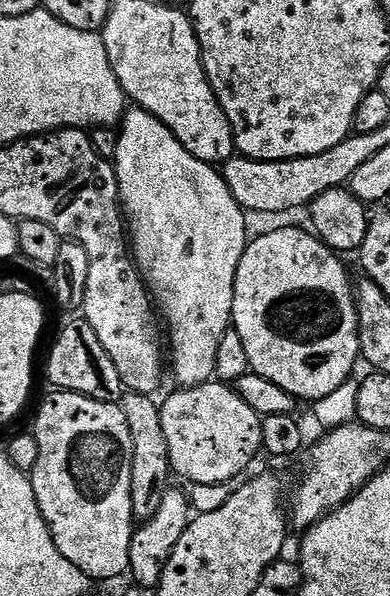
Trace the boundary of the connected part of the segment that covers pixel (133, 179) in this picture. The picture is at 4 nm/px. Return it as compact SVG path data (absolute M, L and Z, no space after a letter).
M137 107L127 108L126 114L122 116L120 128L117 130L118 142L116 143L116 155L113 159L114 174L118 180L118 199L122 206L125 224L128 226L128 241L132 246L132 256L134 264L138 267L143 281L146 282L147 290L156 302L157 308L166 316L166 321L170 324L170 341L168 337L168 349L174 352L174 377L182 387L192 385L204 385L214 377L214 368L216 367L216 347L220 347L220 339L232 327L232 299L234 298L234 280L236 271L240 267L240 259L244 255L248 244L246 237L247 214L238 206L232 191L228 191L228 183L222 177L221 172L215 166L196 160L184 147L180 147L180 139L160 123L148 111Z

